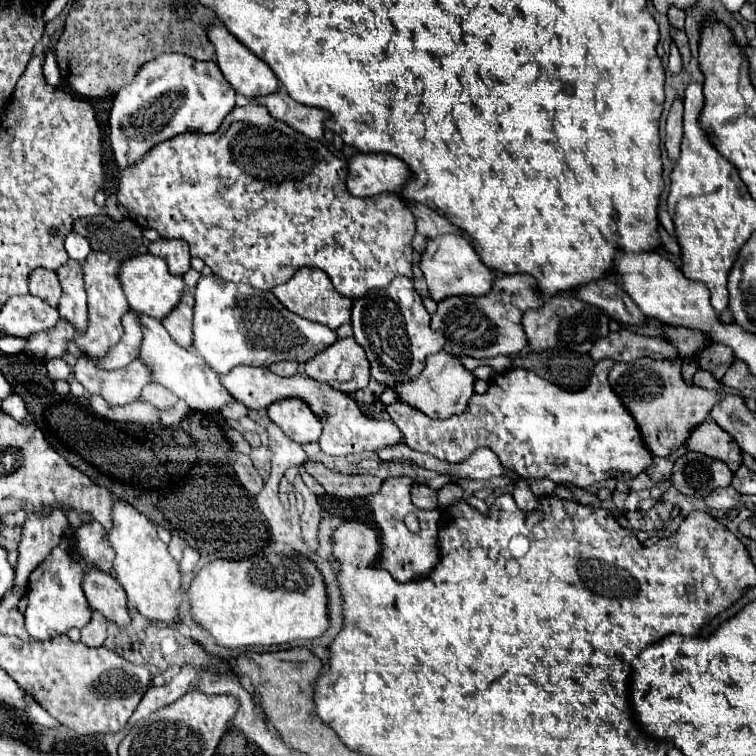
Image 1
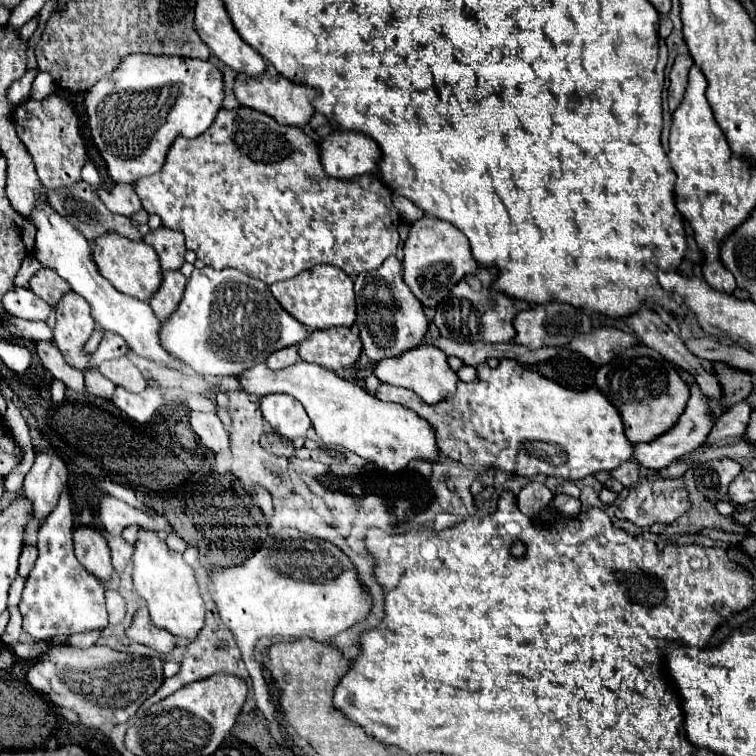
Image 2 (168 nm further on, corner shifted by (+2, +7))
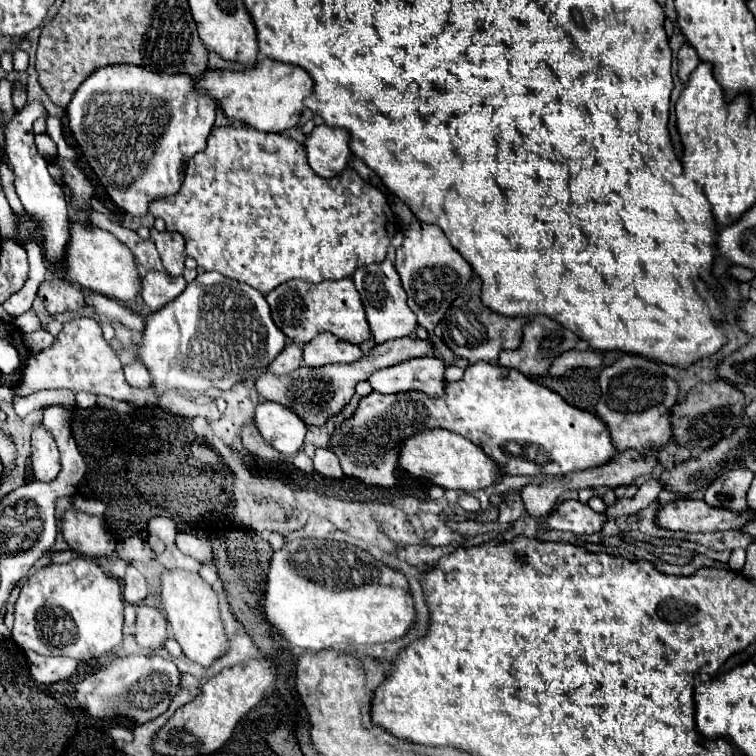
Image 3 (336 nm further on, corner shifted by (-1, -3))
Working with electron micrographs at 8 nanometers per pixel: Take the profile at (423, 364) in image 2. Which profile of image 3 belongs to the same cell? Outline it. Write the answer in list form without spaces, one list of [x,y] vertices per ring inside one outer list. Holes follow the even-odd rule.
[[[422,356],[404,360],[390,368],[372,372],[368,378],[374,392],[396,394],[408,390],[422,390],[430,396],[444,394],[444,362],[436,356]]]

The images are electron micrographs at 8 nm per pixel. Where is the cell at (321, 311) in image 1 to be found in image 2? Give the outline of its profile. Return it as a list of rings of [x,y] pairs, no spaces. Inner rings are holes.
[[[329,264],[313,266],[291,280],[271,284],[271,292],[277,298],[277,302],[309,330],[323,330],[331,326],[351,326],[355,320],[353,280],[347,274],[343,274],[343,270],[339,270],[337,266],[329,266]]]

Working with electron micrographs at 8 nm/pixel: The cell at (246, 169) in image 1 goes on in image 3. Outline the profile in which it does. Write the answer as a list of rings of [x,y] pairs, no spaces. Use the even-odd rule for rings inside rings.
[[[250,126],[214,128],[206,150],[198,152],[188,164],[180,192],[154,202],[150,214],[162,218],[166,230],[184,236],[186,254],[196,258],[198,266],[244,282],[262,294],[292,278],[306,282],[348,278],[362,264],[382,262],[398,230],[396,216],[384,194],[364,182],[356,170],[346,168],[340,176],[320,178],[306,164],[306,152],[300,142],[282,134],[258,132]]]

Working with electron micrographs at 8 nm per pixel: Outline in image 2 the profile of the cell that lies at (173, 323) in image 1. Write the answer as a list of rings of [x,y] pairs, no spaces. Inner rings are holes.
[[[179,270],[163,272],[163,282],[161,282],[159,294],[155,294],[149,300],[149,306],[153,308],[155,316],[161,322],[165,322],[175,312],[175,306],[179,306],[179,302],[183,300],[185,286],[187,286],[187,280]]]

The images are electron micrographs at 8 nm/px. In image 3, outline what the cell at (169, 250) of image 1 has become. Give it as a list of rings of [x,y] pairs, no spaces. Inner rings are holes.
[[[150,230],[152,240],[160,252],[160,258],[164,262],[164,268],[170,276],[180,276],[184,270],[184,240],[178,232],[158,232],[158,230]]]

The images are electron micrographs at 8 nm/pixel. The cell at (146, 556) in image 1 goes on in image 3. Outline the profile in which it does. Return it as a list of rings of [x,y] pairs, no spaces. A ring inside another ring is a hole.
[[[168,570],[162,574],[162,602],[168,622],[172,626],[172,634],[176,642],[182,646],[182,652],[202,666],[214,664],[220,656],[230,650],[228,636],[224,632],[224,624],[220,620],[218,594],[198,576],[186,570]]]

